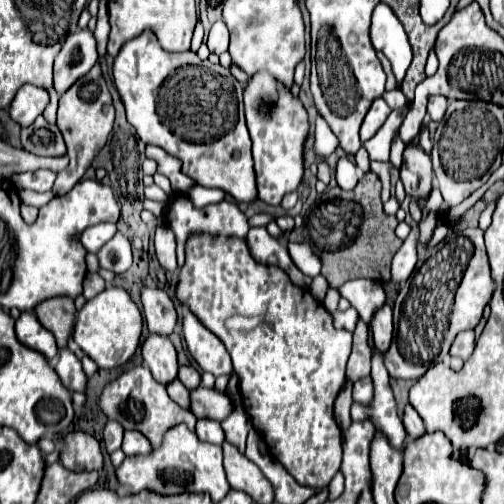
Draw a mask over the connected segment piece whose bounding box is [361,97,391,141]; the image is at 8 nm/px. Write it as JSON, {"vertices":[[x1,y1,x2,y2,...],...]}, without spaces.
{"vertices":[[383,97,373,101,373,105,371,105,371,109,369,109,369,113,367,113,367,117,361,125,361,141,371,139,381,129,381,125,389,117,389,113,391,113,391,109,389,109,389,105,385,103]]}

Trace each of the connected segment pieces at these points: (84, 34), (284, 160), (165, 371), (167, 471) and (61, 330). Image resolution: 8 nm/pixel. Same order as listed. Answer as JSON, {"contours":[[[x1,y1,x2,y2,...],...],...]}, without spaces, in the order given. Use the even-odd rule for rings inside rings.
{"contours":[[[89,29,67,37,53,65,53,89,63,95,79,77,97,63,97,43]],[[255,73,245,87,245,117,253,141,253,161,257,175,257,199,277,207,287,193,293,193,303,179,303,143,307,137,307,111,269,73]],[[151,333,141,345,141,355,143,355,143,363,151,369,153,377,159,383,167,385,177,377,177,369,179,369,177,351,169,341,169,337]],[[175,425,165,433,165,441,161,447,153,449,149,455,133,455,125,457,125,461,115,469,117,481,129,487,129,493,151,491,157,495,179,495,183,491,189,493,209,493,213,503,219,503,227,491,231,489,225,471,223,471,223,449,221,445,199,441,193,431,185,425]],[[51,297,49,301,41,301,37,309,33,309,39,323,55,335,57,347,67,347,67,341,71,339,73,325,75,325,75,305,71,297]]]}

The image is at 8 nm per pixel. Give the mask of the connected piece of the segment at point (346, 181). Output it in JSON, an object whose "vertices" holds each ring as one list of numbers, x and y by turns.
{"vertices":[[339,157,337,159,337,167,335,167,335,179,337,179,337,185,341,189,353,189,359,181,359,175,357,175,357,165,351,157]]}

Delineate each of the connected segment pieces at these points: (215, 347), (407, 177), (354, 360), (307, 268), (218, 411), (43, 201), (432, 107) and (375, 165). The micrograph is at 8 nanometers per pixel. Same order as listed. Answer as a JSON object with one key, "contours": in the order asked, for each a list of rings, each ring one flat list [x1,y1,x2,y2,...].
{"contours":[[[191,311,183,315,183,337,191,357,203,371,213,373,215,377,233,371,231,357,221,339,217,339,215,333,205,329,205,325,199,323,199,319]],[[407,143,403,151,403,165,399,171,407,195,411,195,413,199,427,199,431,191,433,169,429,155,421,147]],[[359,319,353,331,353,351,347,363,347,379,351,383,369,375,371,357,373,357,373,349,369,345,369,329,367,329,367,323]],[[289,243,287,245,289,255,293,259,293,263,297,265,297,269,301,269,301,273,305,273,307,277,317,277,321,271,321,261,315,257,311,245,307,243]],[[199,385,197,389,191,389,189,395,191,395,189,409,191,413,195,413,195,417,209,417,209,419,223,421,233,409,231,399,225,393,207,389,203,385]],[[23,189,21,191,21,203,25,205,33,205,33,207,43,207,49,203,49,199,53,199,55,195,49,191,49,193,35,193,35,191,27,191]],[[429,95,429,99,427,99,427,115,433,121,441,121,443,115,445,115,445,109,447,109,447,99,445,97]],[[371,161,370,170,373,171,376,175,379,175,379,179,383,185,381,192,382,202,386,202,390,198,390,189,391,189,391,175,390,175,390,166,388,163,381,161]]]}

